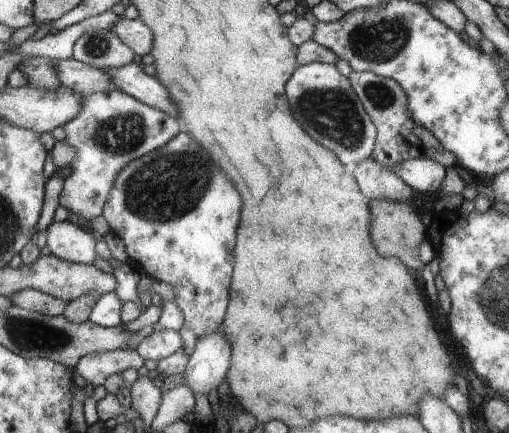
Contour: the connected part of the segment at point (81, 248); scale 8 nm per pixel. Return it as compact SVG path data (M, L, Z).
M64 220L51 222L44 233L50 253L71 263L92 265L97 257L96 243L93 232Z

